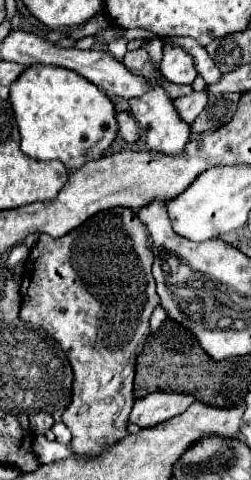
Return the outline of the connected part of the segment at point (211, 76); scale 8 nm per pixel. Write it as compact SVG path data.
M173 37L173 39L167 39L167 41L169 41L169 43L175 43L175 45L181 45L181 47L193 57L195 69L197 69L197 73L205 79L205 83L215 83L215 81L219 81L219 77L221 77L219 69L215 69L215 65L213 65L211 57L207 55L205 47L201 47L195 39L191 39L191 37Z

